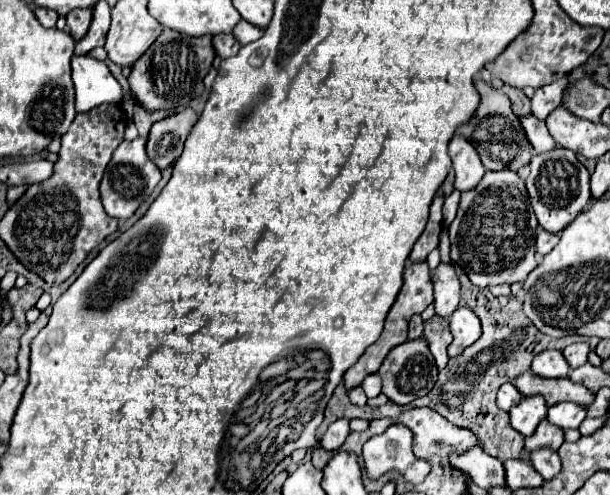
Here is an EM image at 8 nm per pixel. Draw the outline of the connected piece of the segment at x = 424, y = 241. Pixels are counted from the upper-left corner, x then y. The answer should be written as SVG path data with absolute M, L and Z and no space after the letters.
M437 196L433 200L433 204L431 204L431 216L429 216L427 228L421 234L421 238L415 242L415 246L413 246L411 254L409 254L411 262L423 262L427 258L427 254L437 248L439 232L441 232L441 206L443 206L443 198Z

